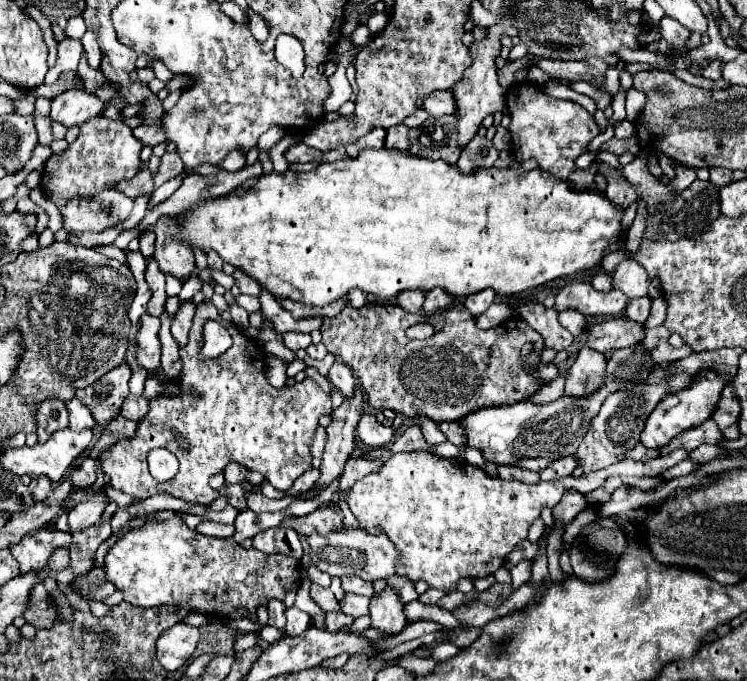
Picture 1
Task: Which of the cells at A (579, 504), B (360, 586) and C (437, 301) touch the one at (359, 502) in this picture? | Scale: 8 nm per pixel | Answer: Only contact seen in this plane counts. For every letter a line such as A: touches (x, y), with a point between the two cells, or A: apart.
A: touches (567, 491)
B: apart
C: apart

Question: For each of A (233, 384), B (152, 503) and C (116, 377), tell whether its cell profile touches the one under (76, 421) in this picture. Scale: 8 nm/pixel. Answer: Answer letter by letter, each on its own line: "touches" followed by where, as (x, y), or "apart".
A: apart
B: apart
C: touches (87, 408)

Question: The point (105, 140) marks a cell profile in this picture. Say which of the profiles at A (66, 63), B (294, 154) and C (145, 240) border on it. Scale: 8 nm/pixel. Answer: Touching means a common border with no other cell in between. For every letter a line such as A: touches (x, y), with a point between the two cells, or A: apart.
A: apart
B: apart
C: apart

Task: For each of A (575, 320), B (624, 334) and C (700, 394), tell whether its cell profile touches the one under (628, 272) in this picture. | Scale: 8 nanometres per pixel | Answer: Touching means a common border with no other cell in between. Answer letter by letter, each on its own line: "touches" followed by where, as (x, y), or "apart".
A: apart
B: apart
C: apart

